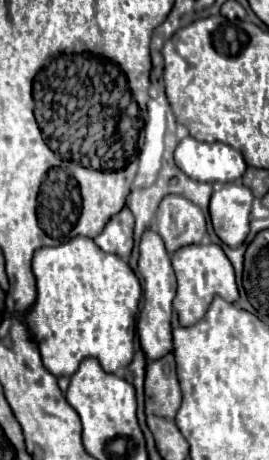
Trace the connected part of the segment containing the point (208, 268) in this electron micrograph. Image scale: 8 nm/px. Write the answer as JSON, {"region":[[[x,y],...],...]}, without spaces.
{"region":[[[192,244],[192,246],[180,248],[172,256],[172,268],[174,268],[176,280],[178,280],[174,310],[178,312],[180,326],[196,324],[196,320],[200,320],[204,316],[204,312],[208,310],[214,296],[220,296],[226,302],[238,300],[238,286],[234,280],[234,268],[230,264],[230,260],[226,258],[226,254],[222,252],[222,248],[216,244],[208,244],[208,246]]]}

